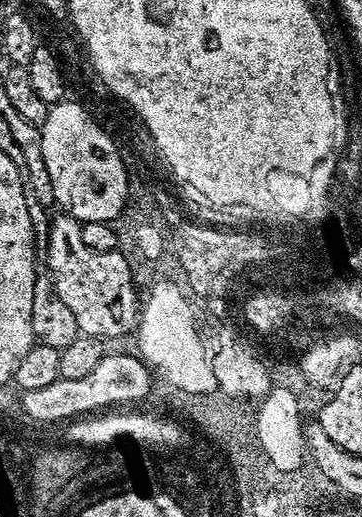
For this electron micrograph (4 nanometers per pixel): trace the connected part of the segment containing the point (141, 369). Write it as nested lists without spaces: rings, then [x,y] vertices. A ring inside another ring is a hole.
[[[105,353],[98,361],[98,365],[94,365],[94,369],[86,373],[86,377],[58,378],[45,388],[30,389],[20,395],[20,403],[30,418],[37,419],[40,423],[61,422],[60,424],[75,420],[77,417],[88,417],[93,413],[100,413],[105,409],[119,408],[121,406],[119,403],[129,405],[136,396],[147,395],[154,384],[148,364],[135,354],[132,355]]]

